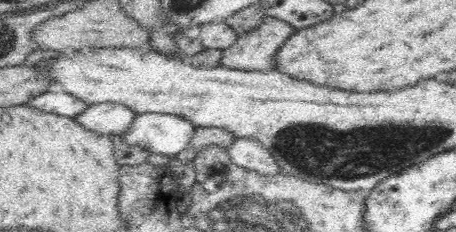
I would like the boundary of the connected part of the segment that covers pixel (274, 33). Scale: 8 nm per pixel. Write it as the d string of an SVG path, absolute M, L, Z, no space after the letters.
M265 16L258 27L223 50L220 63L224 67L244 71L274 70L276 53L281 51L293 33L293 27L275 17Z

